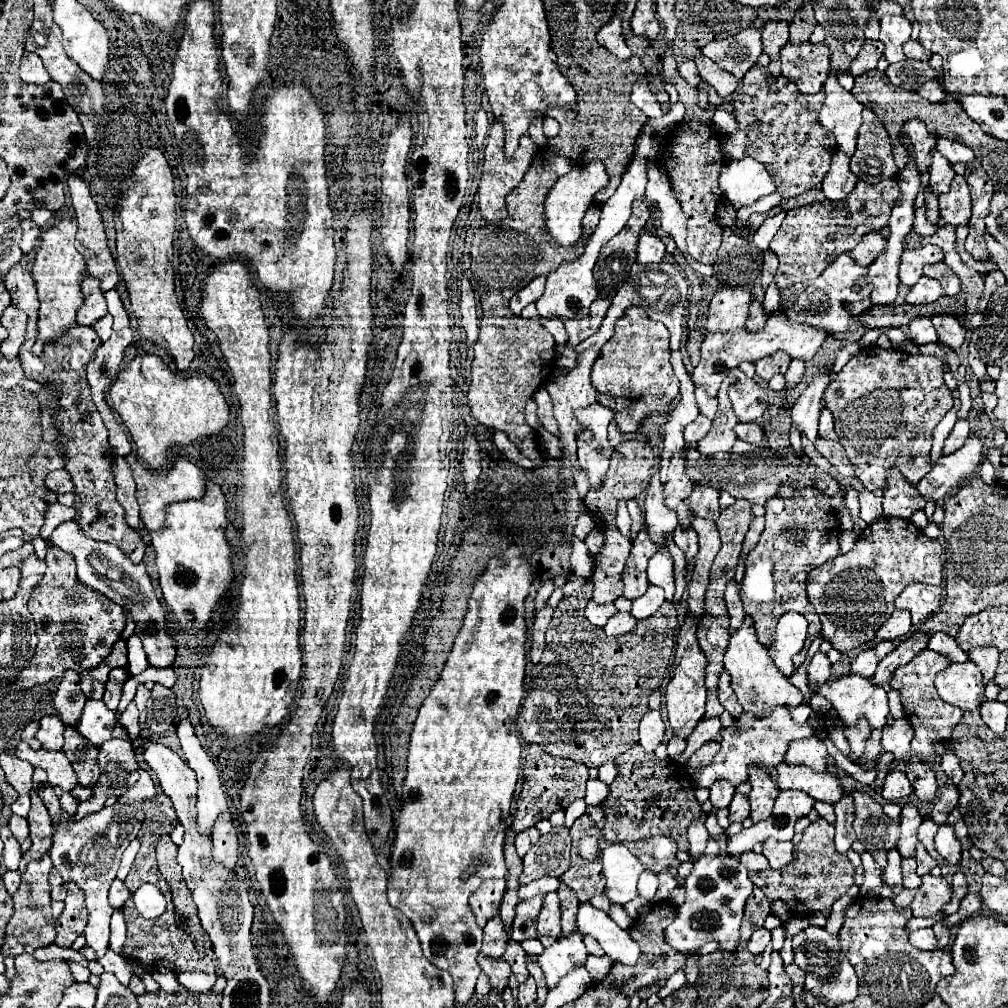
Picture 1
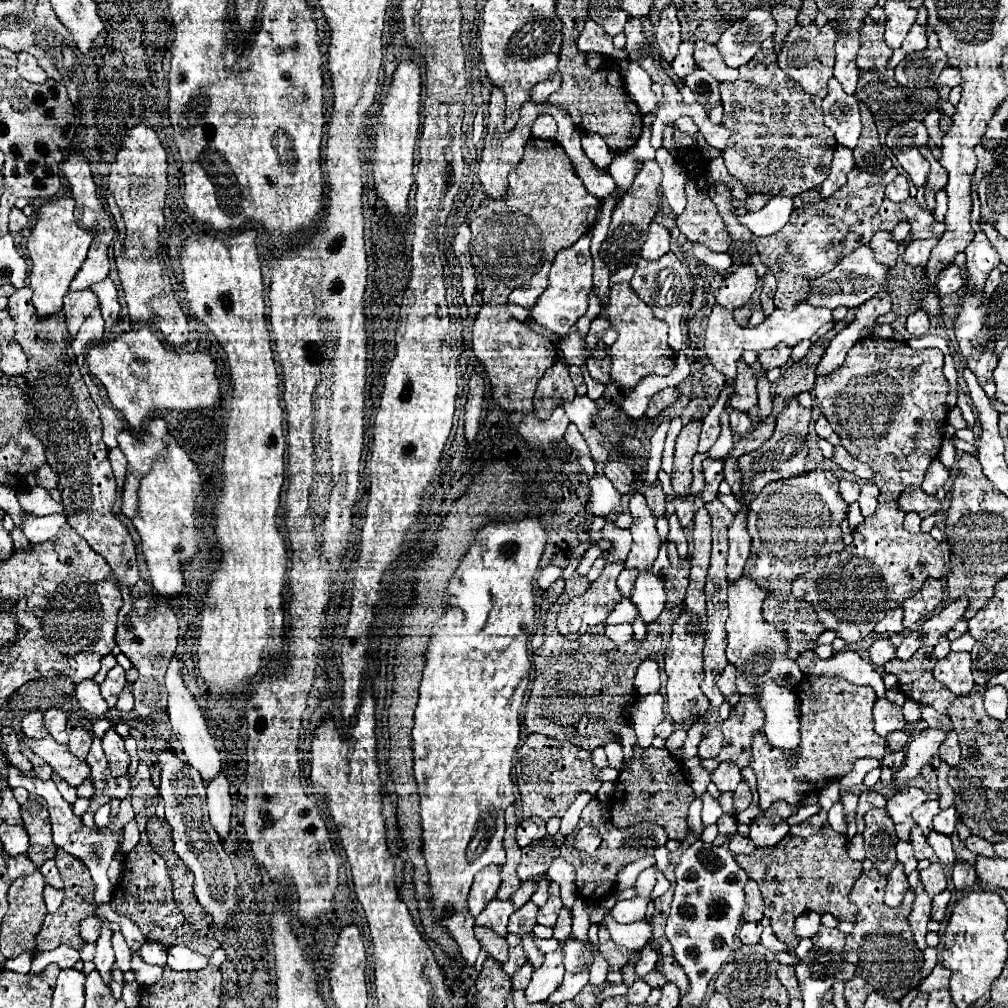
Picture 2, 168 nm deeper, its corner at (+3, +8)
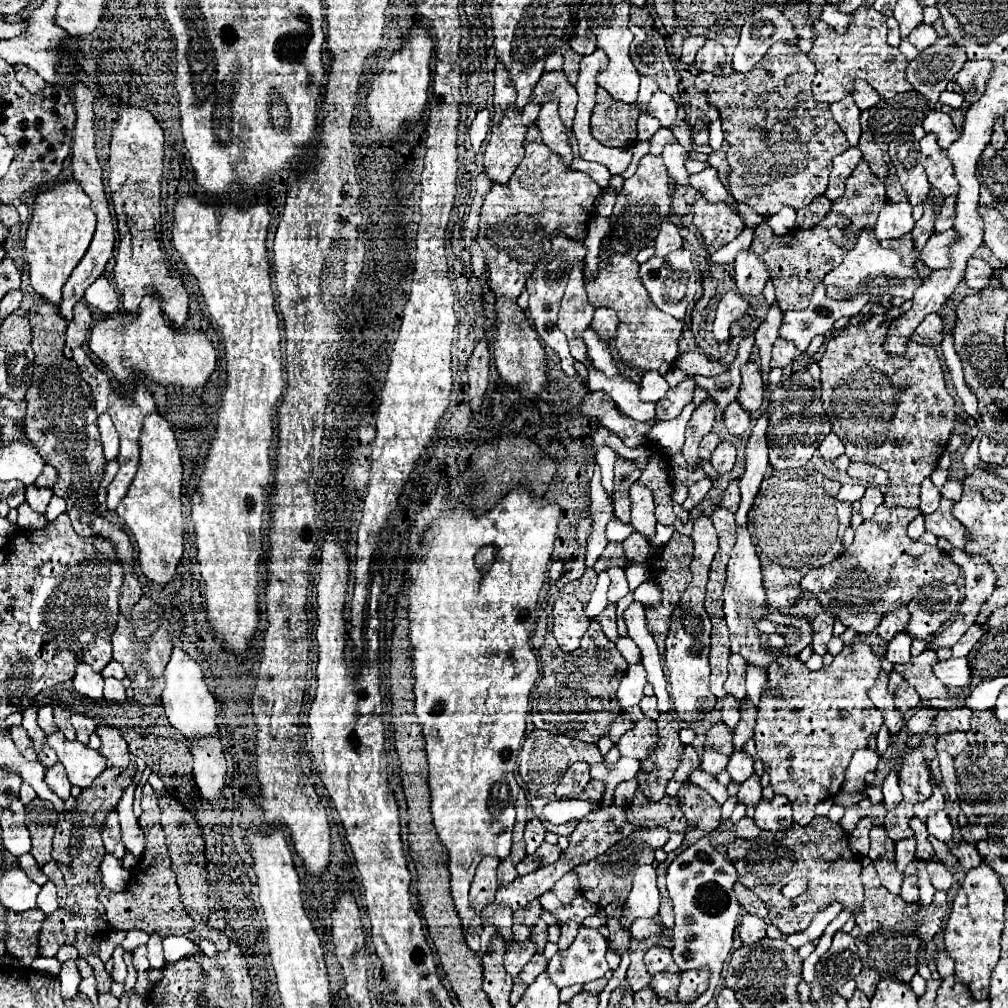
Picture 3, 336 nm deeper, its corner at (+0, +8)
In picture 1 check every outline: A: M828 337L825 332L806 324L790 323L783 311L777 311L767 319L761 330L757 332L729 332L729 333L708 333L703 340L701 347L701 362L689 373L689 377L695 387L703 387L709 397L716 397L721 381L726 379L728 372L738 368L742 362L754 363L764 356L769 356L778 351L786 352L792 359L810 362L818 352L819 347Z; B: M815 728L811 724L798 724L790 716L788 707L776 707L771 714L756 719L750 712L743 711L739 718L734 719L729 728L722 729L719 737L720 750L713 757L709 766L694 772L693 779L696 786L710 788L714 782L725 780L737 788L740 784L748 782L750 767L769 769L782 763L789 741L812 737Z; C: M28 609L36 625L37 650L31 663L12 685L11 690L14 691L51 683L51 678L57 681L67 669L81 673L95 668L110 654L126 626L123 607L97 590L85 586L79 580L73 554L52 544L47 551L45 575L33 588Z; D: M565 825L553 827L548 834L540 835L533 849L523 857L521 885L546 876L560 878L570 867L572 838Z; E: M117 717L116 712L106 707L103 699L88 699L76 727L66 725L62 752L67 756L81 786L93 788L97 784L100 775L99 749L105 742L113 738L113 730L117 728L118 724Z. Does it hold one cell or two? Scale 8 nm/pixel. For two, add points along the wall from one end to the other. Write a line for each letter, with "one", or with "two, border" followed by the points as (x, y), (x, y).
A: one
B: one
C: one
D: one
E: two, border (76, 727), (86, 739), (98, 749)

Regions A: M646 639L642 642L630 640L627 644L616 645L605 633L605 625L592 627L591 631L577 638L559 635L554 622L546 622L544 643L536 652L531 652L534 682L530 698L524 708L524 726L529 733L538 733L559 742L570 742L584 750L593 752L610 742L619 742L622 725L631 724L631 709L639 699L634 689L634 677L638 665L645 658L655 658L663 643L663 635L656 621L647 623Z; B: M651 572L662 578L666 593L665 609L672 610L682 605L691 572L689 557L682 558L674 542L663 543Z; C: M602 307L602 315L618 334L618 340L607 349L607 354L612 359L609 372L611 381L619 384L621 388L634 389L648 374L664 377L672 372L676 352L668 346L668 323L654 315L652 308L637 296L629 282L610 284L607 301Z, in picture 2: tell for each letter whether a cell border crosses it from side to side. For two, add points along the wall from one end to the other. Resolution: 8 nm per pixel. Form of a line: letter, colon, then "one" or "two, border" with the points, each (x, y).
A: one
B: two, border (667, 543), (668, 569), (661, 577)
C: one

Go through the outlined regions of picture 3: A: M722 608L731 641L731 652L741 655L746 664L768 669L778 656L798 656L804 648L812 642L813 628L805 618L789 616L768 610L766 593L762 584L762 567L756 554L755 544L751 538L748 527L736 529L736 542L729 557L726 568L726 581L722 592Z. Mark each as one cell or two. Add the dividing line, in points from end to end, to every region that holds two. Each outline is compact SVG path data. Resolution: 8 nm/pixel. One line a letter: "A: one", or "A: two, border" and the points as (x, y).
A: one

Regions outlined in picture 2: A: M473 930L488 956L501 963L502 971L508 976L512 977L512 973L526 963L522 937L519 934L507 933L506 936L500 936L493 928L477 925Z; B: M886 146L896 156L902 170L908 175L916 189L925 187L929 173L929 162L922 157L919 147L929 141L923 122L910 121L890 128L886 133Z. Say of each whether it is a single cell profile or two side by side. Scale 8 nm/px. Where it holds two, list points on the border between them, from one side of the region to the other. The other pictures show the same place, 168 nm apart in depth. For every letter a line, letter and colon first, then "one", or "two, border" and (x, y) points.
A: two, border (506, 936), (508, 954), (501, 963)
B: one

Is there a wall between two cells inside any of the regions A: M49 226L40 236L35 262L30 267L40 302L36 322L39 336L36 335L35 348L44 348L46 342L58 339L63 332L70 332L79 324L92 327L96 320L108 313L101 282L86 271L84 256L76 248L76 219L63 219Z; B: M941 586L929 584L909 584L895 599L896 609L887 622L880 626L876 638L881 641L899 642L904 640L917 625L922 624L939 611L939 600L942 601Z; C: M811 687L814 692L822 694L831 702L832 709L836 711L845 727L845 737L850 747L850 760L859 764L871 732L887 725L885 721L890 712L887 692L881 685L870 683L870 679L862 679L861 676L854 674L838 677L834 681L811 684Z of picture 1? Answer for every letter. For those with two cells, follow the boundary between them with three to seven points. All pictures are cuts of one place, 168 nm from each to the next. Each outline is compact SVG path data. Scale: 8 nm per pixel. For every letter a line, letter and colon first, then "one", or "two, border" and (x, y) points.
A: two, border (85, 270), (80, 281), (80, 289), (84, 295), (84, 301), (75, 315), (78, 324)
B: two, border (896, 609), (904, 608), (909, 613), (913, 629)
C: two, border (845, 728), (853, 726), (862, 719), (871, 731)

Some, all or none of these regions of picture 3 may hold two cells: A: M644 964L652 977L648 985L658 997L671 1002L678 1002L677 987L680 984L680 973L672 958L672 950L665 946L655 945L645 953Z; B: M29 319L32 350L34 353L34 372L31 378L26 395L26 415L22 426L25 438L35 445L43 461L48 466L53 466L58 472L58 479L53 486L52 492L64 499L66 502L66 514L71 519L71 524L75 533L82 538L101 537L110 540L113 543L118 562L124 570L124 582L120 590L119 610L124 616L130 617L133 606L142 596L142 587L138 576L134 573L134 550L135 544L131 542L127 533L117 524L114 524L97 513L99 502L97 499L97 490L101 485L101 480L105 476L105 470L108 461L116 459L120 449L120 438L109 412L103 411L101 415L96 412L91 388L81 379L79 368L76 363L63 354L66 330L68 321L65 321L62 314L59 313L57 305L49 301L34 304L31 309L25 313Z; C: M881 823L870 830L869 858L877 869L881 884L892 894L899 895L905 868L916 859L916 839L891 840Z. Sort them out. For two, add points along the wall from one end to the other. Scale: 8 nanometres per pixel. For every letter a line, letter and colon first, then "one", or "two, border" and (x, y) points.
A: two, border (679, 973), (659, 971), (651, 976)
B: two, border (98, 415), (99, 439), (104, 456), (108, 460)
C: two, border (896, 841), (893, 849), (895, 852), (894, 862), (896, 868), (902, 873)

